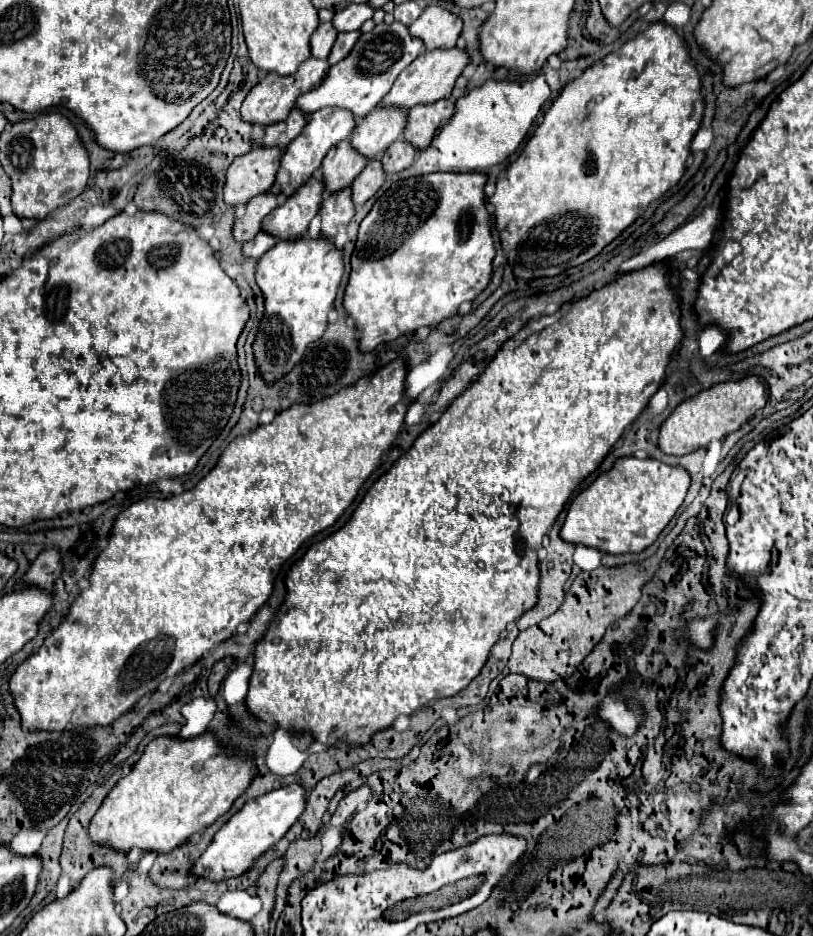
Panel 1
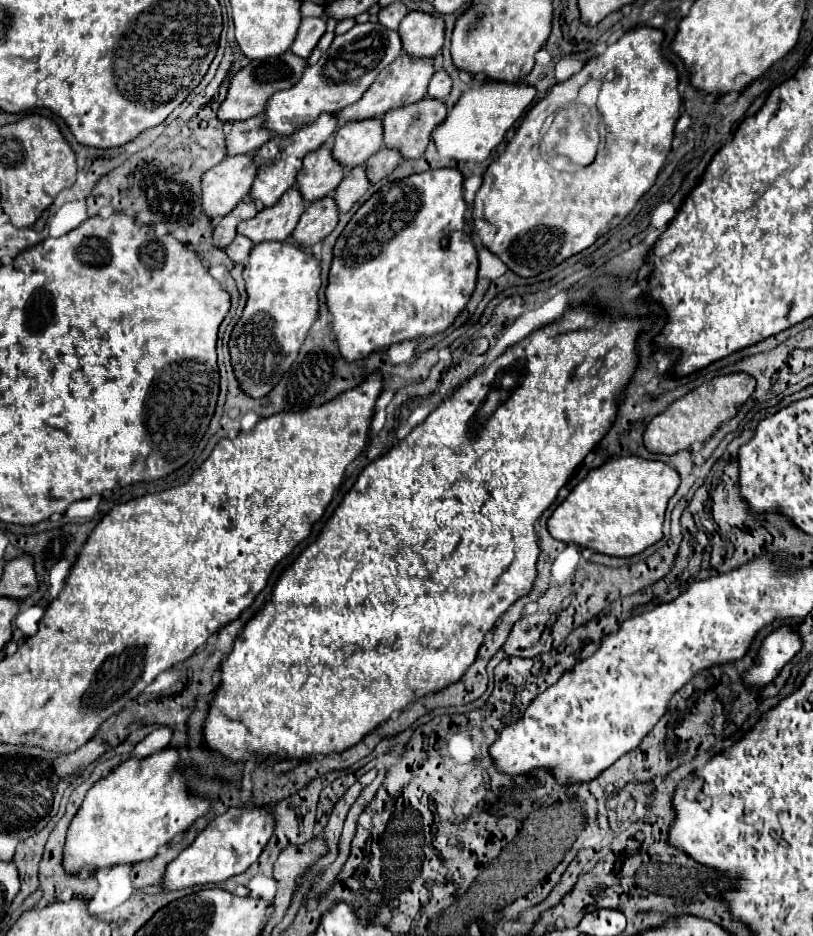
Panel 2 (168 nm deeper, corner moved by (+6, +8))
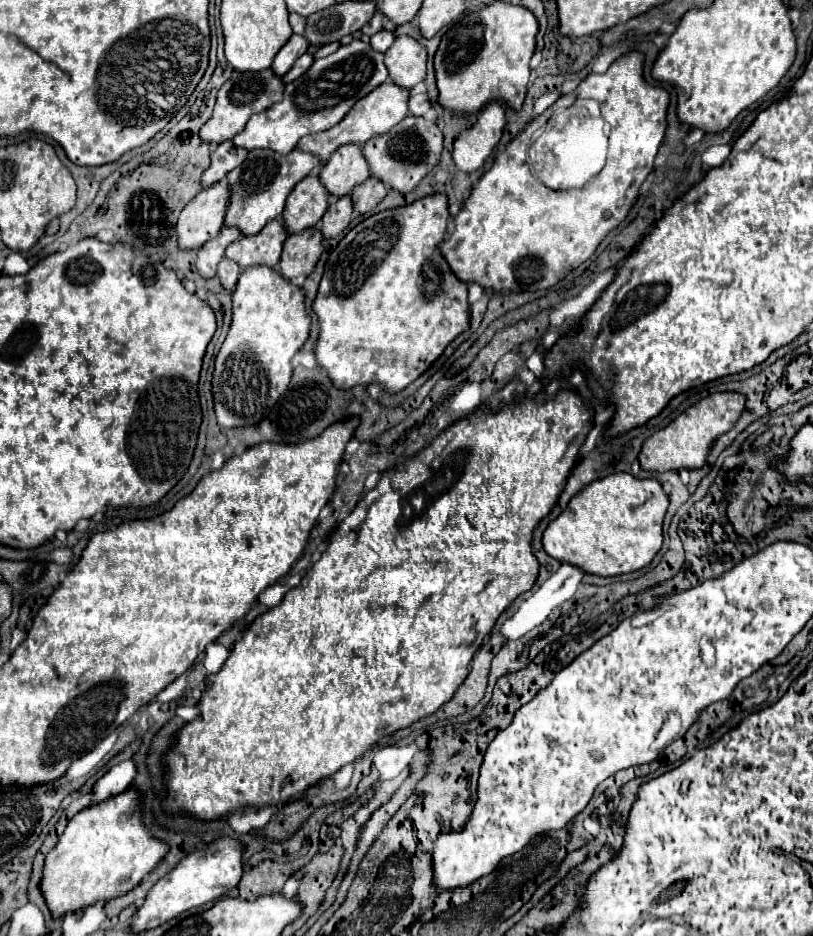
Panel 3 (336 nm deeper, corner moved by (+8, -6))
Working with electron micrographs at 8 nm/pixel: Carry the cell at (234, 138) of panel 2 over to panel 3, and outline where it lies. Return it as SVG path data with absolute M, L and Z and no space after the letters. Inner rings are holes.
M230 140L218 144L218 148L212 152L212 162L210 168L202 176L202 186L208 188L210 184L222 180L230 170L234 170L242 160L246 160L248 150L234 146Z

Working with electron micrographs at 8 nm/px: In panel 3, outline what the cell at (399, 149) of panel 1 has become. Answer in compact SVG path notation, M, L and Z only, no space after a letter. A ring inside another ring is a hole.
M370 176L368 180L364 180L362 184L358 184L352 190L352 202L354 202L354 210L364 214L364 212L372 212L376 208L378 202L382 202L382 198L386 196L386 184L380 182L378 178Z

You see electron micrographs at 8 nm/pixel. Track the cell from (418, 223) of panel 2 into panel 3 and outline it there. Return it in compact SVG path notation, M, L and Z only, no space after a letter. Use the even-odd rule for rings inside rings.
M430 194L412 204L368 216L330 252L312 310L320 322L316 360L336 388L350 390L356 384L378 382L388 392L400 392L438 360L458 334L470 328L468 284L454 276L438 248L446 236L448 218L448 196Z

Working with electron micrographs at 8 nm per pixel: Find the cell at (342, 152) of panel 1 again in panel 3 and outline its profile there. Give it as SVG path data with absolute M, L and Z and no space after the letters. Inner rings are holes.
M306 176L290 192L284 208L284 224L290 234L314 226L328 210L330 192L324 188L318 176Z

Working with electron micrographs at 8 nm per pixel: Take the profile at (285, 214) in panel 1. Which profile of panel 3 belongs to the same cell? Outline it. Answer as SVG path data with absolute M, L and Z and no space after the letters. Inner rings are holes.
M280 218L268 222L258 234L242 236L226 248L226 258L236 260L240 268L266 264L270 268L278 268L284 240L288 238L286 226Z

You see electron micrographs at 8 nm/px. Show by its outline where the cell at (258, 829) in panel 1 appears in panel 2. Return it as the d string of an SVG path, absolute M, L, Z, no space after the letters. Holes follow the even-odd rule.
M254 804L250 806L238 806L230 808L222 816L218 816L212 824L208 824L196 840L174 858L164 874L164 892L182 890L190 886L204 886L204 884L220 884L236 874L242 874L250 864L256 862L260 852L264 850L268 838L274 830L274 818L272 812L258 808Z

